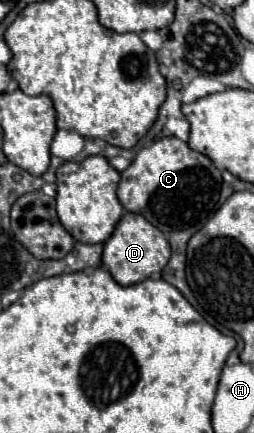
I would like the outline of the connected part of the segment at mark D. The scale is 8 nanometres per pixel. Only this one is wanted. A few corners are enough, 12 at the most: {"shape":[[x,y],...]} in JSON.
{"shape":[[124,213],[104,243],[104,267],[120,285],[160,273],[164,233]]}

